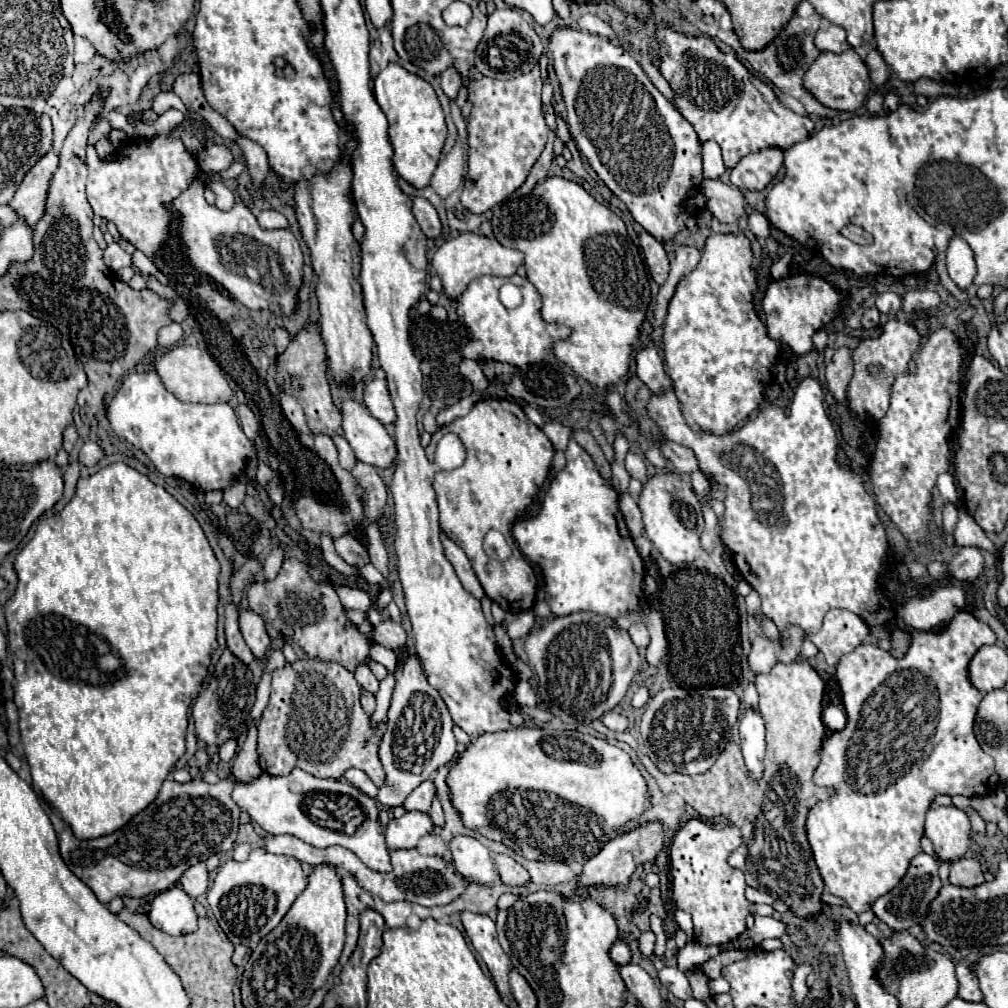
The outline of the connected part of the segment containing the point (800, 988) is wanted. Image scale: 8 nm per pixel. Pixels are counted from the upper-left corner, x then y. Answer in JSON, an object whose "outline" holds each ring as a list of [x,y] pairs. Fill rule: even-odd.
{"outline":[[[805,963],[798,966],[793,974],[793,997],[800,1006],[802,1006],[803,1000],[809,991],[806,984],[806,978],[807,974],[812,970],[813,966]]]}

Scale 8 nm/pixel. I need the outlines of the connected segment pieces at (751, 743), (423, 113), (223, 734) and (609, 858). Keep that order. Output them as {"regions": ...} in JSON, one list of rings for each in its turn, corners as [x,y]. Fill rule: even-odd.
{"regions":[[[[745,710],[739,716],[739,736],[741,752],[751,780],[763,778],[763,756],[765,756],[765,724],[759,712]]],[[[389,64],[375,78],[373,90],[381,110],[389,120],[389,140],[395,150],[393,166],[397,174],[415,188],[425,188],[441,158],[441,150],[447,136],[443,110],[433,86],[417,74],[407,72],[403,66]]],[[[225,648],[223,656],[219,658],[219,662],[215,666],[215,674],[213,674],[205,694],[201,694],[197,698],[193,712],[191,712],[193,720],[195,720],[197,738],[203,740],[203,744],[207,744],[207,746],[223,746],[229,738],[235,738],[241,746],[247,736],[247,728],[251,726],[249,714],[255,704],[255,688],[257,686],[255,686],[251,670]]],[[[649,822],[643,824],[623,836],[617,836],[613,840],[609,840],[603,850],[589,858],[583,866],[583,872],[577,878],[577,884],[581,888],[617,888],[617,886],[625,886],[631,878],[631,874],[635,872],[635,868],[643,862],[653,860],[663,848],[663,826],[661,822]]]]}

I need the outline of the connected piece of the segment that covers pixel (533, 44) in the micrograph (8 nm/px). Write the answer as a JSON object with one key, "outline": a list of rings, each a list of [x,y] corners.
{"outline":[[[505,8],[505,10],[497,10],[489,16],[487,20],[487,28],[485,28],[485,36],[481,38],[475,54],[475,68],[489,78],[497,78],[497,80],[509,80],[521,74],[531,72],[531,68],[537,64],[537,60],[543,54],[543,42],[537,36],[537,32],[533,30],[531,24],[527,24],[521,14],[517,10]]]}

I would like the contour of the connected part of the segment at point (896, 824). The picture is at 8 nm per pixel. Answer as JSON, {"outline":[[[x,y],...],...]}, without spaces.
{"outline":[[[959,612],[949,626],[945,626],[945,630],[941,632],[913,632],[913,642],[909,646],[909,652],[903,656],[903,658],[893,658],[889,652],[881,650],[879,646],[857,646],[853,652],[845,654],[839,664],[837,664],[837,680],[839,680],[839,686],[841,686],[841,694],[843,694],[843,704],[845,704],[845,710],[849,710],[849,722],[845,726],[845,730],[841,732],[833,732],[833,736],[829,736],[825,742],[823,742],[823,748],[821,748],[821,762],[815,770],[815,776],[813,776],[813,782],[817,786],[833,786],[837,790],[837,794],[829,800],[823,800],[823,802],[817,802],[811,810],[809,810],[809,816],[807,816],[807,840],[809,840],[809,846],[811,846],[811,852],[813,852],[813,858],[815,858],[815,864],[819,868],[819,874],[825,882],[825,886],[829,888],[831,894],[843,898],[847,902],[847,906],[861,914],[861,912],[867,912],[871,910],[871,904],[885,896],[889,890],[893,890],[901,878],[905,876],[913,856],[917,856],[921,852],[921,834],[923,834],[923,822],[925,822],[925,814],[933,802],[933,798],[937,794],[961,794],[961,796],[985,796],[985,794],[991,794],[995,788],[999,788],[999,776],[995,772],[995,762],[991,760],[989,754],[983,752],[983,748],[979,746],[977,738],[975,738],[975,716],[977,716],[977,708],[979,708],[979,702],[983,700],[983,692],[977,690],[971,680],[969,680],[969,662],[971,658],[975,656],[975,652],[985,646],[985,644],[995,644],[995,634],[993,630],[977,620],[973,614],[969,612]]]}

